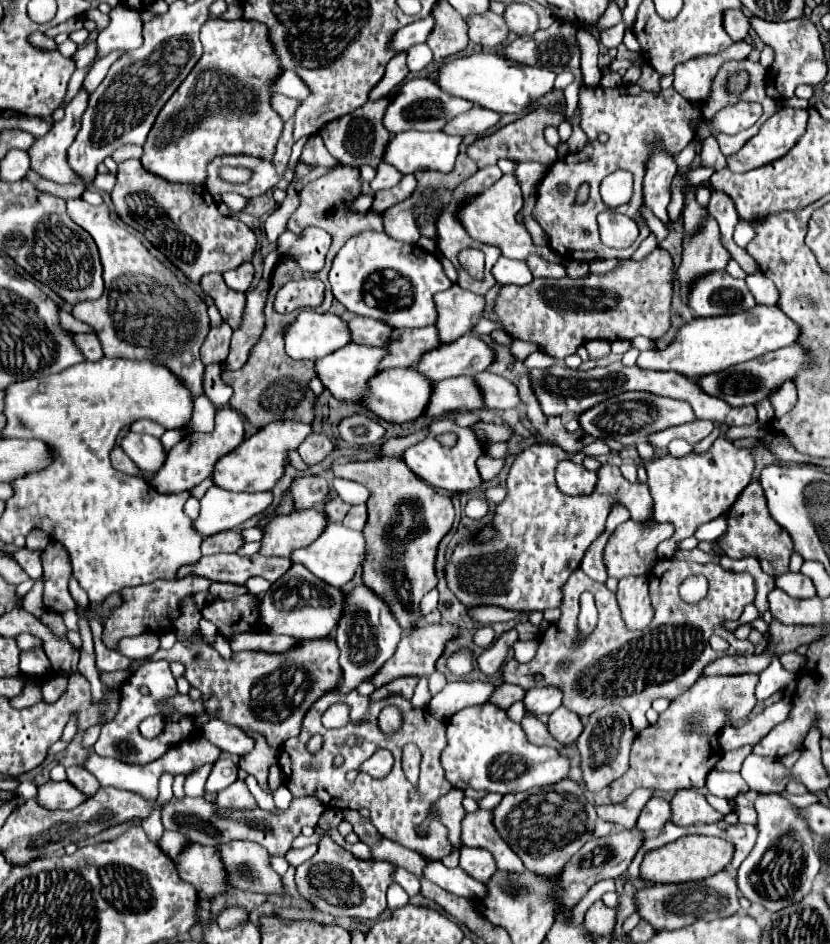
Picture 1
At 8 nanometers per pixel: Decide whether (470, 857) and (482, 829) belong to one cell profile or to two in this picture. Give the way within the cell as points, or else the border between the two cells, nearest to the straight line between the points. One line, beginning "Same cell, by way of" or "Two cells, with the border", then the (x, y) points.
Two cells, with the border (463, 845), (466, 845), (467, 847), (478, 847), (488, 849), (488, 852), (491, 852), (492, 856), (495, 858), (497, 869)

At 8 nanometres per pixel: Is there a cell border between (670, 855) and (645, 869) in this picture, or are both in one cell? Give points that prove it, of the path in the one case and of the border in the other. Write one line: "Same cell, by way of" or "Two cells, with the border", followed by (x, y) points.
Same cell, by way of (661, 864)

